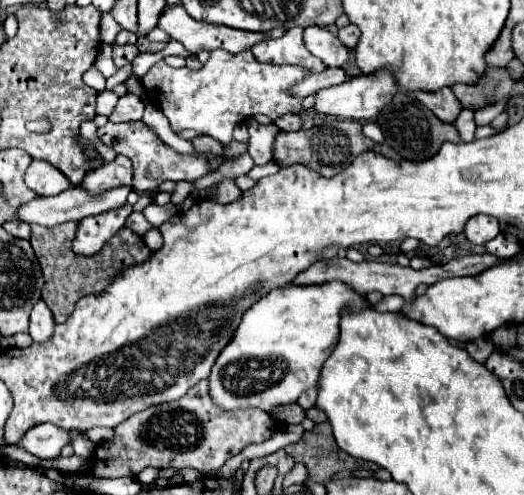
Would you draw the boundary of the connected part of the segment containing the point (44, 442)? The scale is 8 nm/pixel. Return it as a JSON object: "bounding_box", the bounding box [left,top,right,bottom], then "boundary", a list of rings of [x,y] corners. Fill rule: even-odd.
{"bounding_box":[16,424,70,460],"boundary":[[[40,424],[34,426],[34,430],[28,430],[28,434],[16,446],[28,450],[40,460],[56,460],[60,458],[62,448],[68,446],[70,442],[70,430],[58,428],[54,424]]]}

